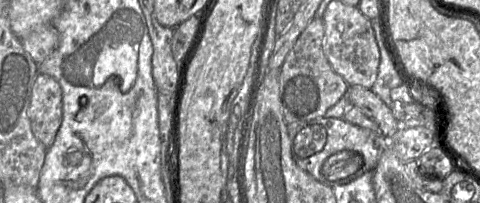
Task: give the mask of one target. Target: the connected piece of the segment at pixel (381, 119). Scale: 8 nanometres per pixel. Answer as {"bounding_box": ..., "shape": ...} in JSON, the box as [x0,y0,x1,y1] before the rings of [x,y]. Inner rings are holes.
{"bounding_box":[346,85,399,138],"shape":[[[349,85],[346,95],[350,103],[372,118],[379,126],[379,132],[391,138],[399,129],[392,109],[388,107],[371,89]]]}

